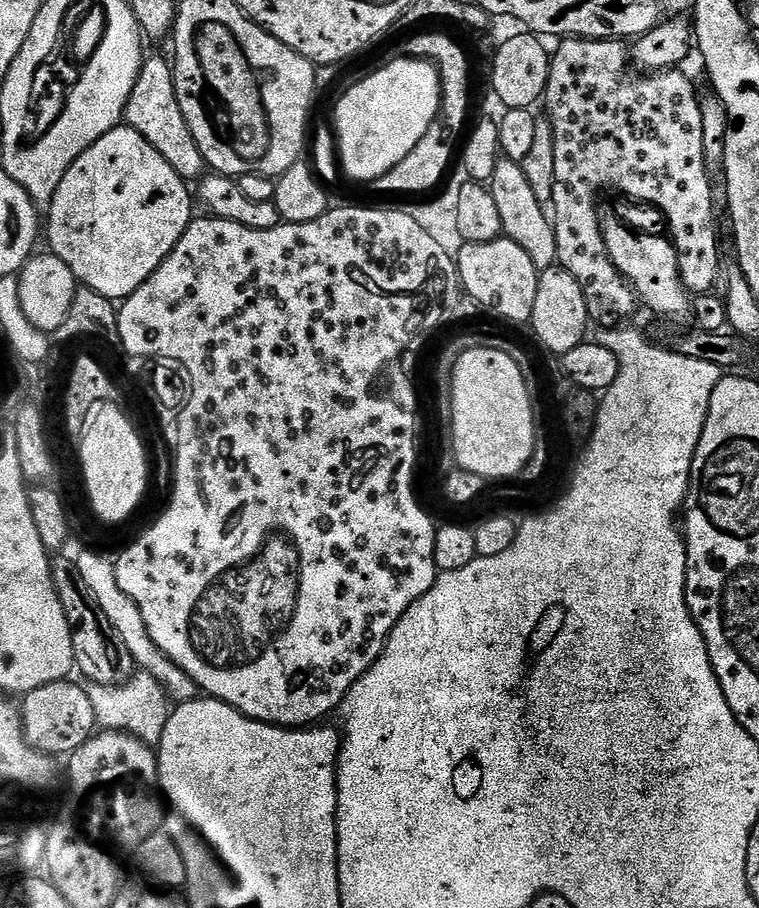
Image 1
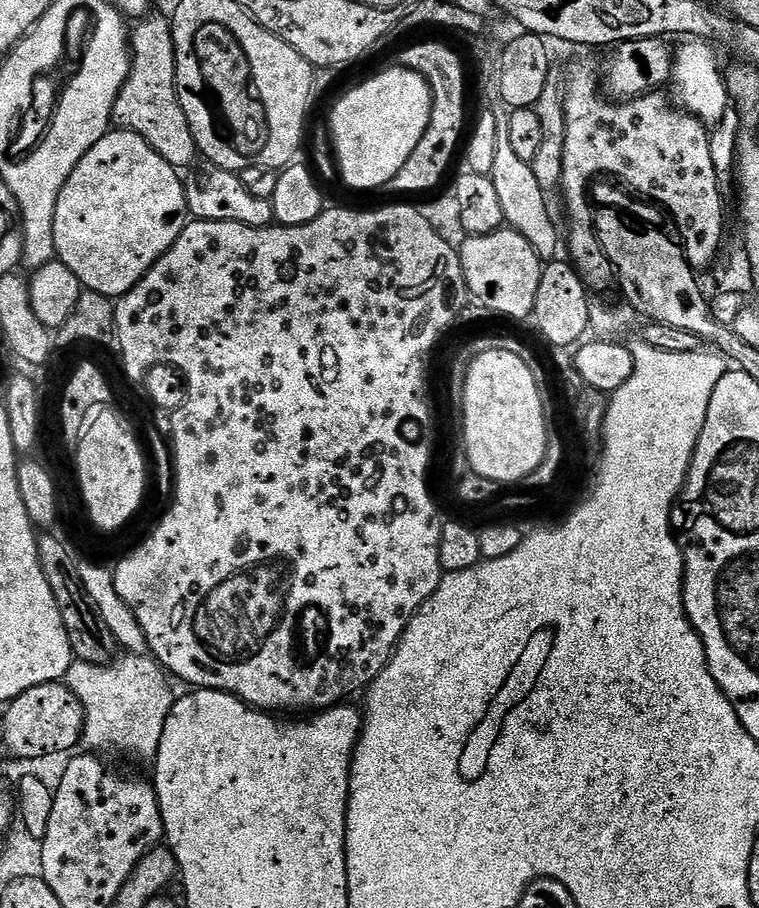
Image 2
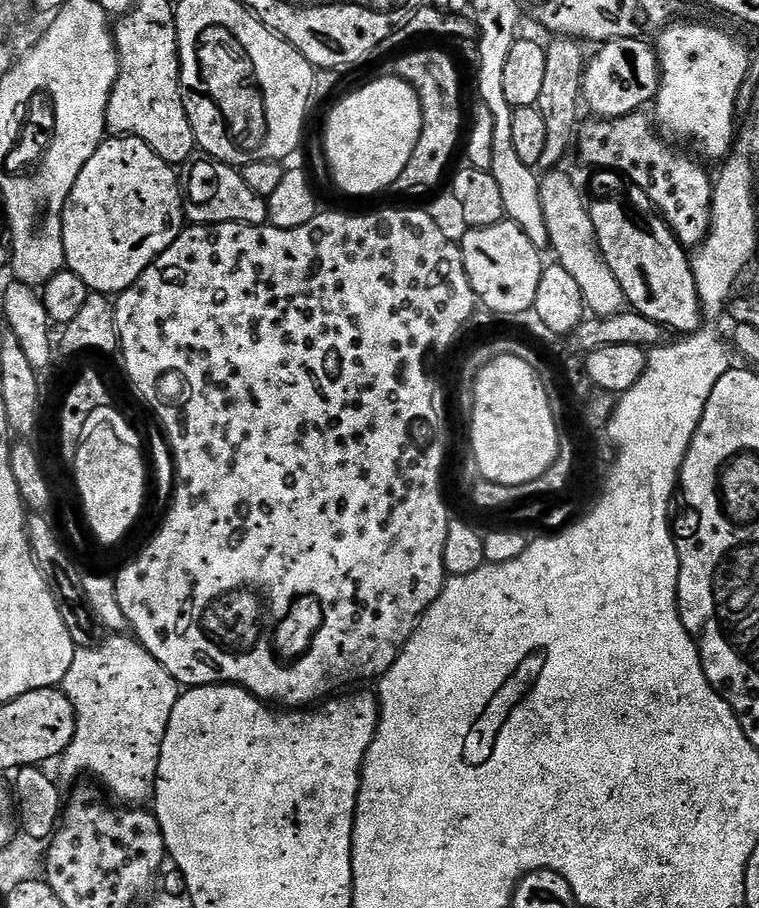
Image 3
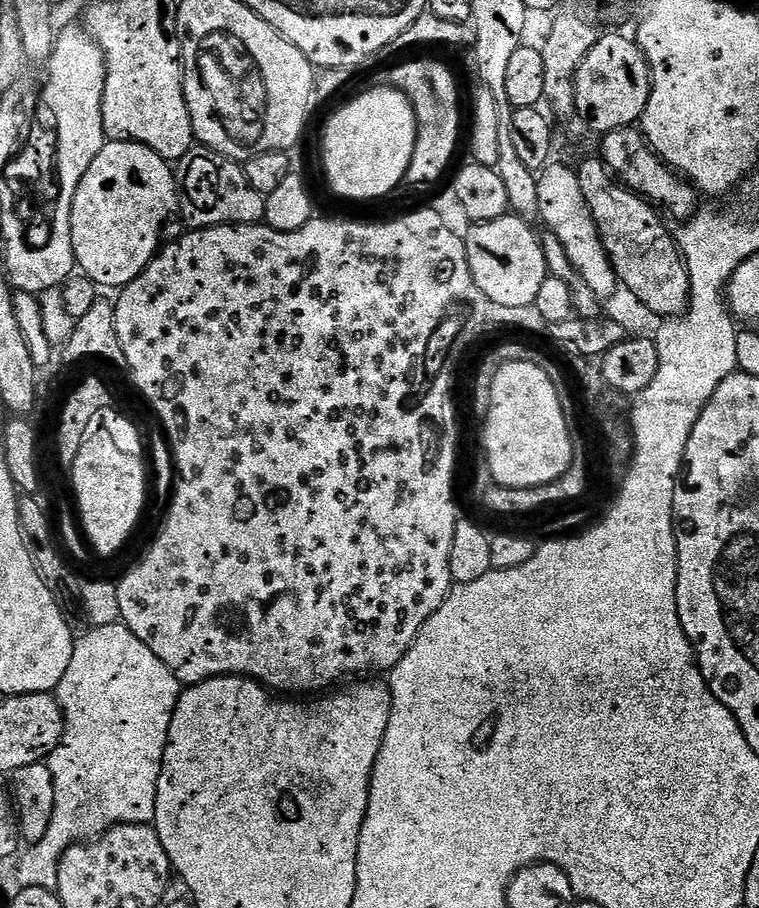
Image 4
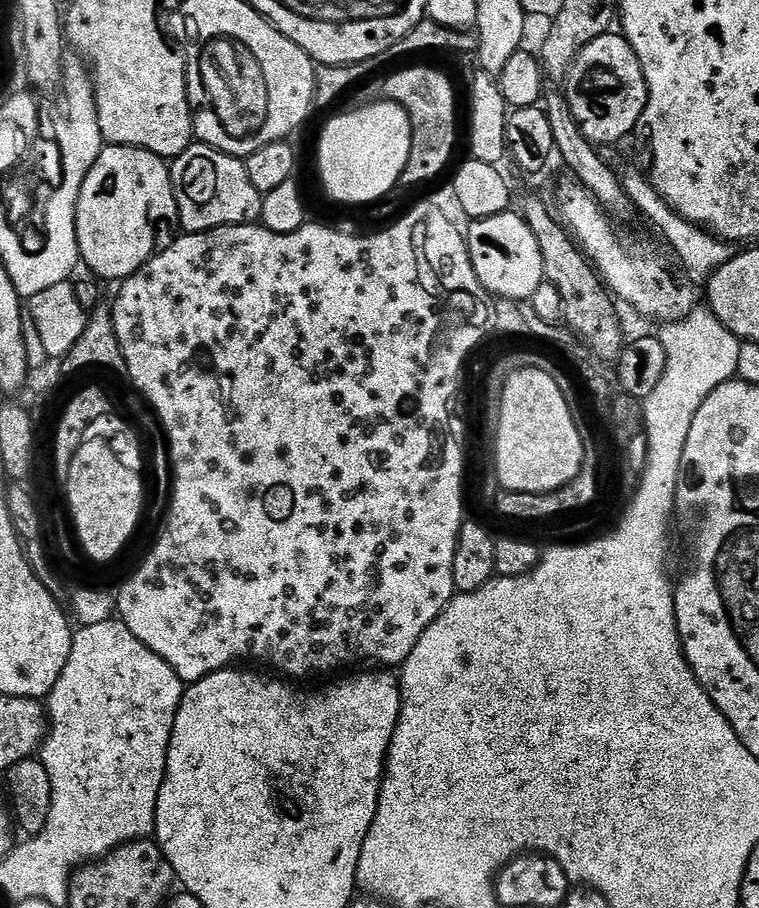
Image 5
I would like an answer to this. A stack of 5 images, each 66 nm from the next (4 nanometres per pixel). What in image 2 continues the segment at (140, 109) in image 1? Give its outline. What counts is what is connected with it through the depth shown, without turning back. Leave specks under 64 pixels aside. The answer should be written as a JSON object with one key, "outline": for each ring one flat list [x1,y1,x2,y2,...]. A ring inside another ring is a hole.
{"outline":[[156,15,143,17,137,23,140,25,131,29,132,69,114,102,112,124,117,129,138,134,167,164,184,170,197,163,198,149,176,93,176,47,172,41,172,25,167,15]]}

